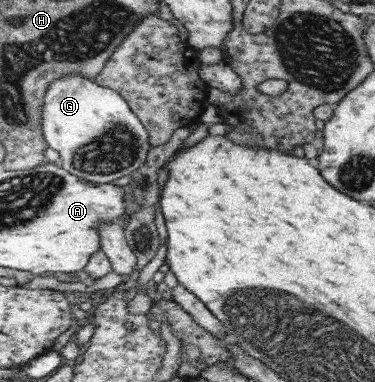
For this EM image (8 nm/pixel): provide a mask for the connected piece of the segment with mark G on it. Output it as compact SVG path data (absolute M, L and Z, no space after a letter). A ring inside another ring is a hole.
M65 74L65 78L51 86L44 106L44 135L49 146L59 153L58 163L61 167L95 184L109 184L132 175L145 164L152 146L148 128L145 128L128 100L113 88L105 88L81 74Z

